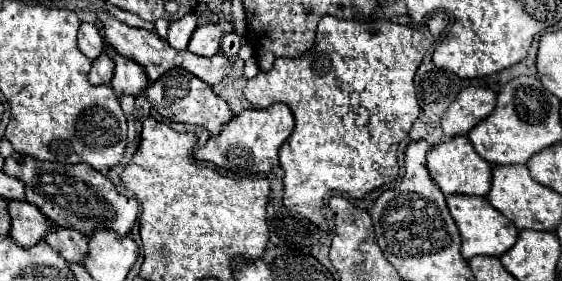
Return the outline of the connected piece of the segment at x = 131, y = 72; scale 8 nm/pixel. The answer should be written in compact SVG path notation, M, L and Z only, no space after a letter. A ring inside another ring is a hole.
M107 45L107 51L109 51L109 57L115 61L115 75L113 75L113 83L111 83L115 95L119 99L125 95L139 97L147 89L147 83L149 83L145 71L135 61L125 59L119 53L115 53L109 45Z

